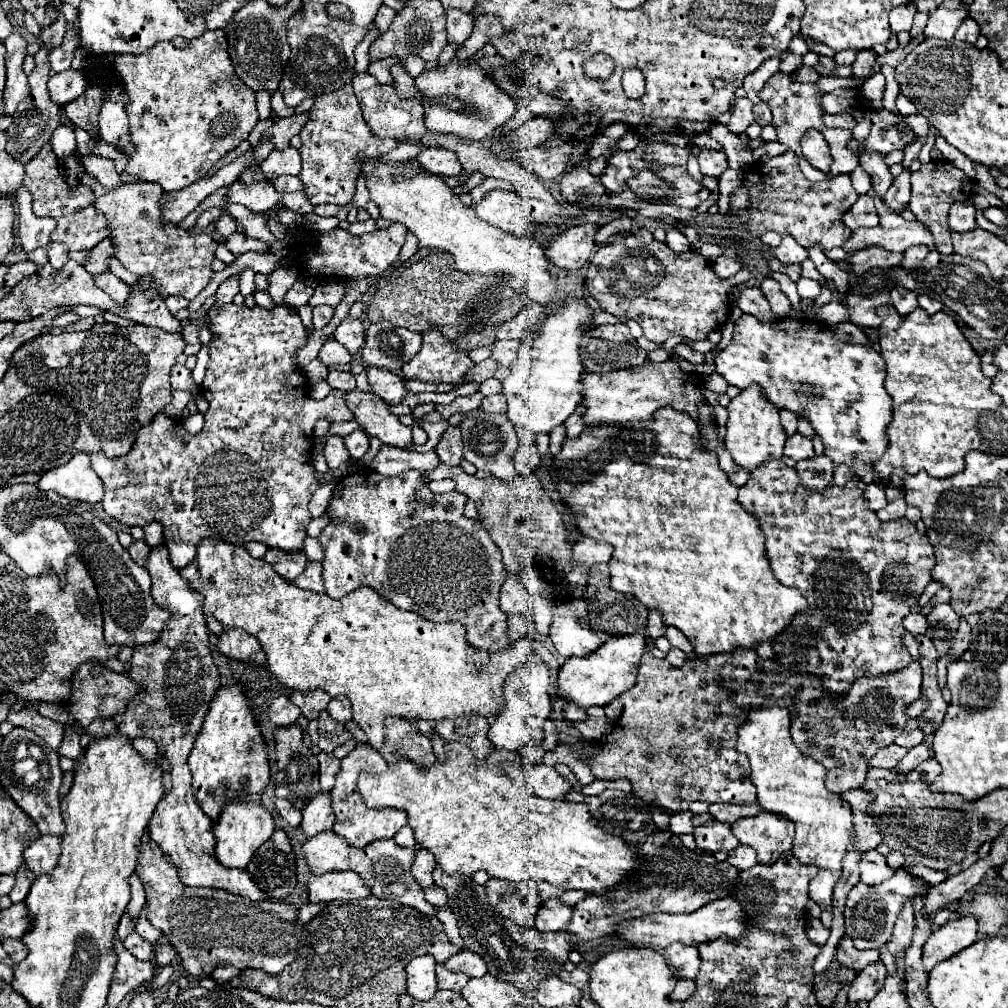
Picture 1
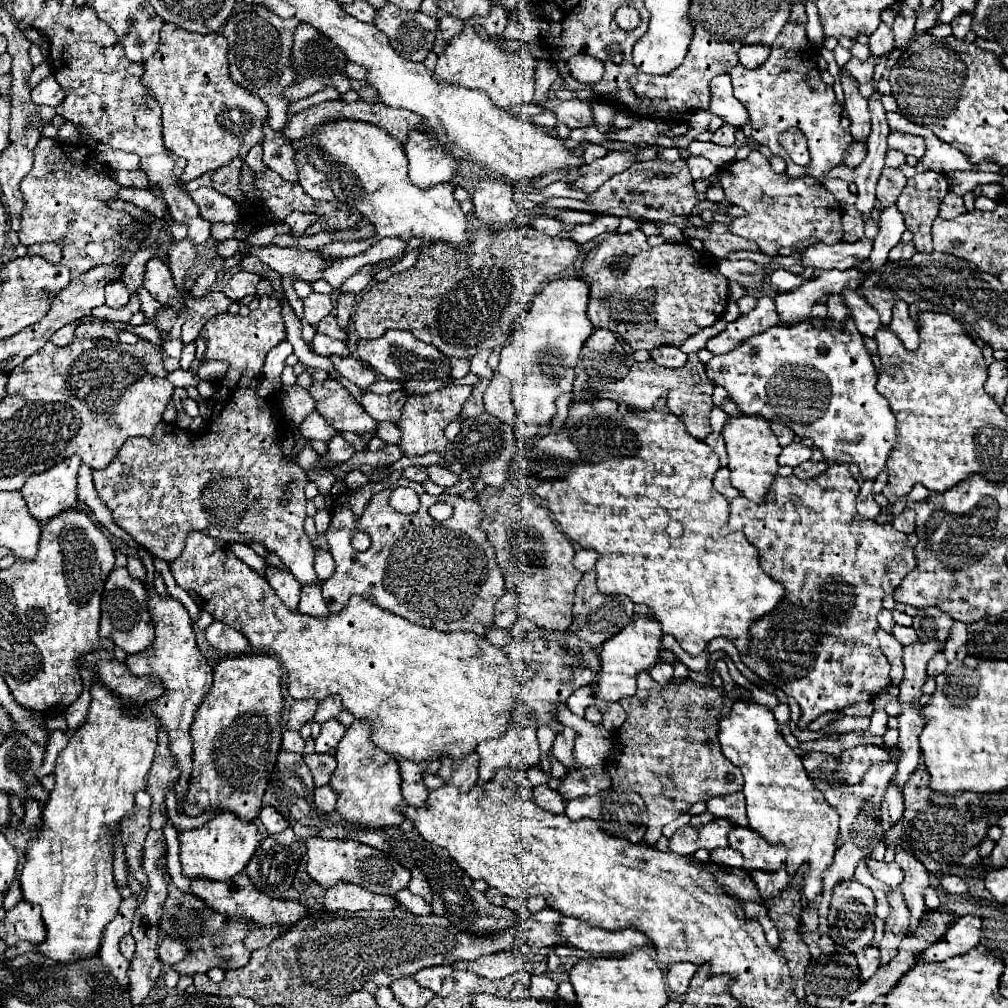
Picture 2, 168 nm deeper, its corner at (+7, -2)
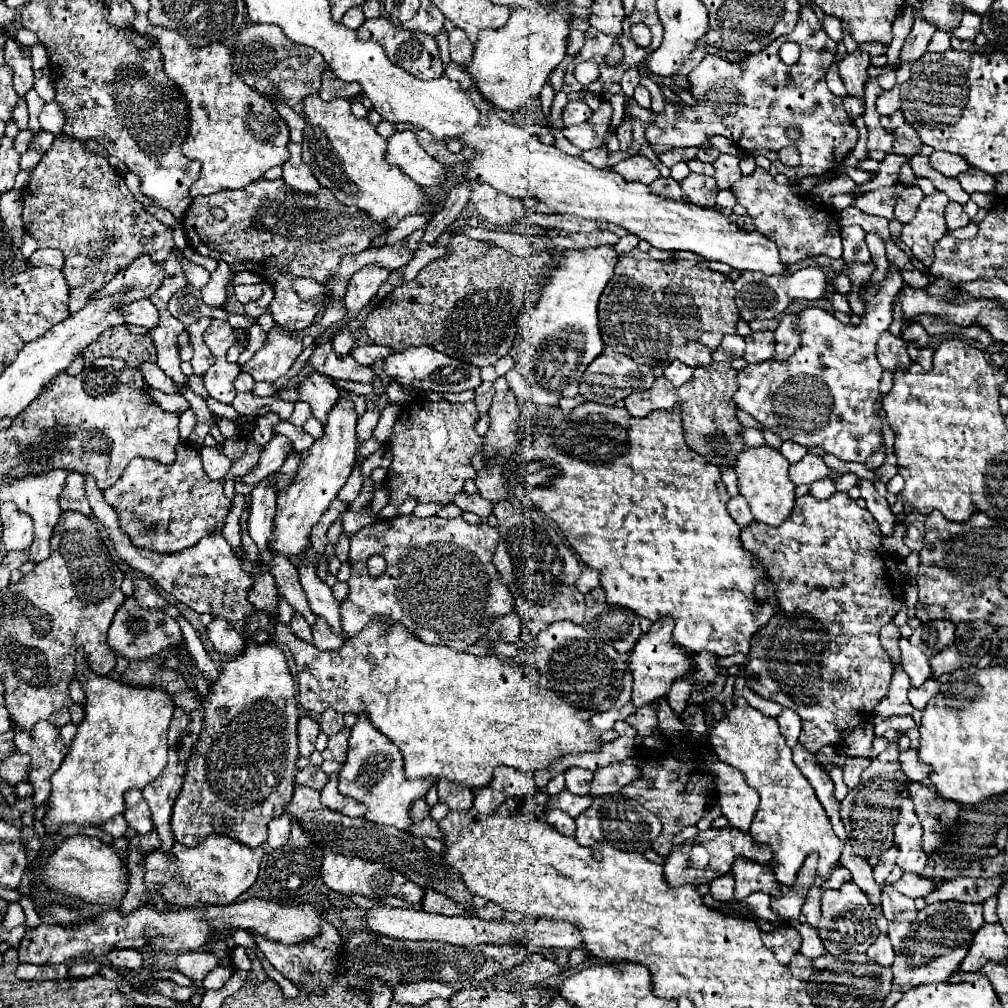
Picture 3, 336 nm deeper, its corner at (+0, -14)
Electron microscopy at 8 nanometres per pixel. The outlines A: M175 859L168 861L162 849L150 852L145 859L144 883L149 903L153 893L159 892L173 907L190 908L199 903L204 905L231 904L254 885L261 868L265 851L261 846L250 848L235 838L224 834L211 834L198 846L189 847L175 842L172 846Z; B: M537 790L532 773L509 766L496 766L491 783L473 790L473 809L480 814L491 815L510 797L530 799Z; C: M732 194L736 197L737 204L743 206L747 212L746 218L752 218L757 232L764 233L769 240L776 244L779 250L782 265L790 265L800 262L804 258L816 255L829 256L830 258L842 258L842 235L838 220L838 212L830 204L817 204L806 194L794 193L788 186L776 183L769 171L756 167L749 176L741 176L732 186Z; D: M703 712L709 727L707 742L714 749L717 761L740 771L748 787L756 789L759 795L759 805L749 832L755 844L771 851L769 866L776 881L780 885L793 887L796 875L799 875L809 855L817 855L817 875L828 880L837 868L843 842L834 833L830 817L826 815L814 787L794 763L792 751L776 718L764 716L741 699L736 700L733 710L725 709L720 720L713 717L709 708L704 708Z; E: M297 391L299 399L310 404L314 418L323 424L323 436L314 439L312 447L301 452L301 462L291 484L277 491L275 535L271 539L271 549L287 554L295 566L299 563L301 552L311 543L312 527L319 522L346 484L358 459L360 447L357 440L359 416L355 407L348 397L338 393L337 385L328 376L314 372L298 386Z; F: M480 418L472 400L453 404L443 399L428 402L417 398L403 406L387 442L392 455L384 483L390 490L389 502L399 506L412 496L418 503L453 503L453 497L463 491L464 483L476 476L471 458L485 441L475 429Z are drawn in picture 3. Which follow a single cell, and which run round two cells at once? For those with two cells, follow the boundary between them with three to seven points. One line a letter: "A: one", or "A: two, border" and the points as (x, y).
A: one
B: one
C: one
D: one
E: two, border (341, 395), (327, 414), (324, 425)
F: one

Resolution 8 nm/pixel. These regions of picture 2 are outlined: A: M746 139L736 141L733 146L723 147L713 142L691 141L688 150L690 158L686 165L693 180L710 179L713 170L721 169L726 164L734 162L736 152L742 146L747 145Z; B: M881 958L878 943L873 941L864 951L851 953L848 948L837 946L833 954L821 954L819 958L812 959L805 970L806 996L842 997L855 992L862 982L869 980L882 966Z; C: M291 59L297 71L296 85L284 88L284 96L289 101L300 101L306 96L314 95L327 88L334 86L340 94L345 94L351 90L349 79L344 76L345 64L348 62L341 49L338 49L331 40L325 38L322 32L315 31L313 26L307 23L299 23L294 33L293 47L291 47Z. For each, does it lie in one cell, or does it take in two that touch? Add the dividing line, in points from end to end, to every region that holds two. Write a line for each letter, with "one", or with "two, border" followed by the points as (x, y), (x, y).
A: two, border (691, 156), (701, 155), (705, 157), (713, 168)
B: two, border (855, 953), (858, 968), (861, 983)
C: one

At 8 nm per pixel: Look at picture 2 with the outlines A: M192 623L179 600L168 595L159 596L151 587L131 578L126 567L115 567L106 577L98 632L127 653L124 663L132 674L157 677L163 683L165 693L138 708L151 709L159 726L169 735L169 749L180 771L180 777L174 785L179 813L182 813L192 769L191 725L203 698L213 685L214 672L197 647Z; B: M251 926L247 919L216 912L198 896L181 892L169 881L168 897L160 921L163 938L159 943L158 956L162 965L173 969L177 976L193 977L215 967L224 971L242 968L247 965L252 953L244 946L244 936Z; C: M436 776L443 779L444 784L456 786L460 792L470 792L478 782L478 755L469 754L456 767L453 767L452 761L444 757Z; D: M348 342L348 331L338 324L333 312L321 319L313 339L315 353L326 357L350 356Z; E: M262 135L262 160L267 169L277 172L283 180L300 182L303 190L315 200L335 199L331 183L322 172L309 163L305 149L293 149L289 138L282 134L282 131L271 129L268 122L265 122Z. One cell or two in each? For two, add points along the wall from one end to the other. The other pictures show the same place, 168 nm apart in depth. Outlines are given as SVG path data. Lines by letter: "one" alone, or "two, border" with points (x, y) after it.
A: two, border (146, 587), (147, 608), (154, 630), (153, 638), (147, 647), (127, 655)
B: two, border (163, 936), (176, 937), (189, 949), (188, 954), (171, 968)
C: one
D: two, border (318, 331), (340, 339), (345, 343)
E: two, border (296, 151), (295, 164), (298, 180)

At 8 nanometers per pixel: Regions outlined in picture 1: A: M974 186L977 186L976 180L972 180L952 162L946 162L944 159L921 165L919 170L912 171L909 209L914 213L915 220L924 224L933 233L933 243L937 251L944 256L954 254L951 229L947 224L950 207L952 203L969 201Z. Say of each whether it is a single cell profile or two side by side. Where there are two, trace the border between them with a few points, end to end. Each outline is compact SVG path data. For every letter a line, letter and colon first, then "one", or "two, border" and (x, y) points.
A: one

